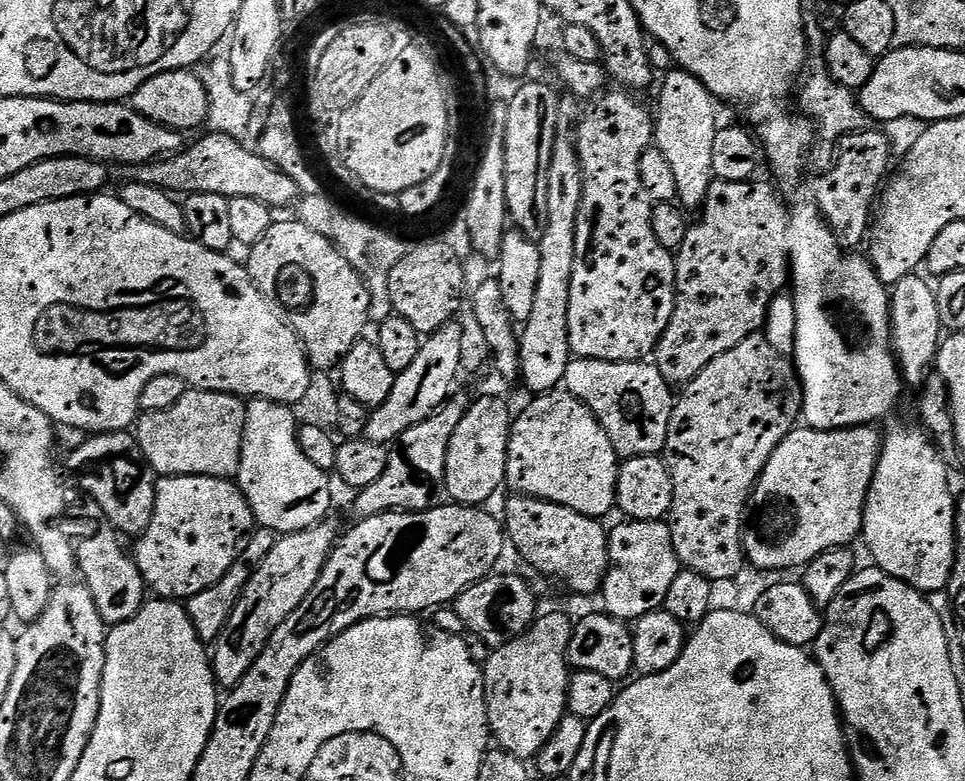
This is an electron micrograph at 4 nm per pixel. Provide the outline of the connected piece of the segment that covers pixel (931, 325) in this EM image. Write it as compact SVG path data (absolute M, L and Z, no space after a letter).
M920 274L902 278L891 285L892 298L892 351L900 365L900 374L909 389L919 389L935 365L936 355L940 353L942 335L945 331L942 314L938 306L936 289L931 279L923 280Z

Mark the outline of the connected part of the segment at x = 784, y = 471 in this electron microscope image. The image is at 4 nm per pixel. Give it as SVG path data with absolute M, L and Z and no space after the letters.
M797 426L793 428L792 433L770 454L766 466L756 483L756 489L752 492L750 507L747 509L746 527L744 530L744 555L747 563L756 568L761 568L764 572L780 572L783 568L803 569L804 565L809 564L818 554L822 554L831 548L842 548L851 545L852 539L861 535L864 526L864 503L868 497L868 487L872 484L872 479L876 473L876 463L880 457L880 445L882 443L881 433L872 426L861 426L858 428L835 428L829 432L824 432L820 428L810 428L807 426Z

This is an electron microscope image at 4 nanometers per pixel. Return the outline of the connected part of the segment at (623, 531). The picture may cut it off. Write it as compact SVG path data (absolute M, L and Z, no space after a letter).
M629 520L608 533L608 573L602 597L607 615L615 620L635 622L646 614L659 612L670 594L670 586L682 571L670 530L664 520Z

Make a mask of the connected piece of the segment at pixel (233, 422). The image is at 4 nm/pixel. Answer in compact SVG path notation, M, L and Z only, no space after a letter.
M190 390L182 398L178 398L178 402L174 402L174 406L170 406L170 410L162 410L161 412L150 412L139 417L138 423L134 428L134 435L140 441L142 450L146 454L146 458L150 462L150 466L154 466L154 470L160 476L219 476L221 478L235 477L237 470L240 468L240 451L242 450L242 438L244 437L244 410L246 404L241 397L232 396L229 392L206 392L203 390Z

